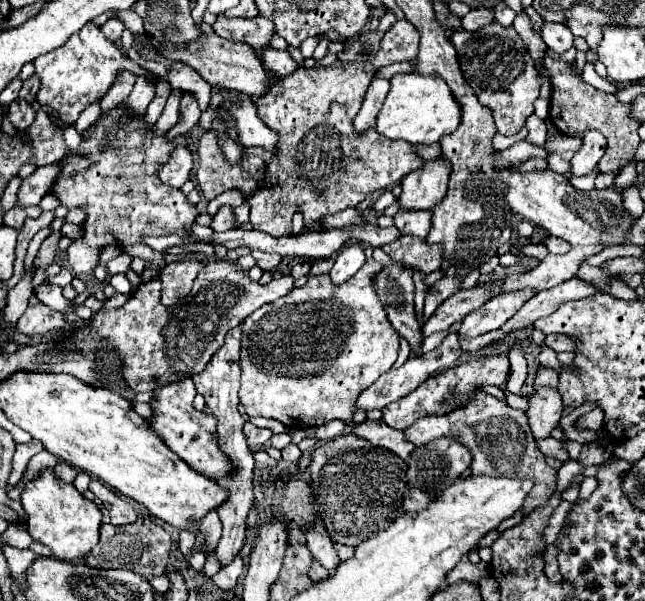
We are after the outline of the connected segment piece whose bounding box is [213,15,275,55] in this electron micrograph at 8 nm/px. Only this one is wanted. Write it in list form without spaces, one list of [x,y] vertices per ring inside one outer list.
[[[219,15],[215,21],[215,33],[223,39],[241,41],[251,45],[259,55],[265,45],[269,45],[271,35],[275,33],[275,27],[269,19],[253,17],[253,19],[227,19],[225,15]]]

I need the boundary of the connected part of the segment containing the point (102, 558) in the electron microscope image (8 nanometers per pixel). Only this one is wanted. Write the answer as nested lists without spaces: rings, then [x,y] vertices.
[[[139,519],[137,523],[123,525],[123,527],[105,523],[101,527],[101,543],[85,557],[85,561],[91,567],[129,569],[129,571],[135,571],[137,575],[143,575],[145,579],[151,579],[155,575],[165,573],[169,547],[171,547],[169,533],[163,527],[159,527],[157,523],[151,523],[149,519]]]

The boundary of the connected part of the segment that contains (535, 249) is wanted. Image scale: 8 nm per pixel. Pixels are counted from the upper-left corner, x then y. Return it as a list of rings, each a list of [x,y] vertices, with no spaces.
[[[529,243],[520,252],[521,256],[529,256],[542,261],[549,254],[548,249],[543,244]]]

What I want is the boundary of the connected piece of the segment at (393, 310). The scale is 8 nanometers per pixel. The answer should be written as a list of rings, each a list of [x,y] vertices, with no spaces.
[[[391,263],[373,279],[373,289],[377,291],[393,329],[397,329],[397,333],[409,341],[411,349],[421,355],[421,331],[413,311],[413,271],[399,263]]]

